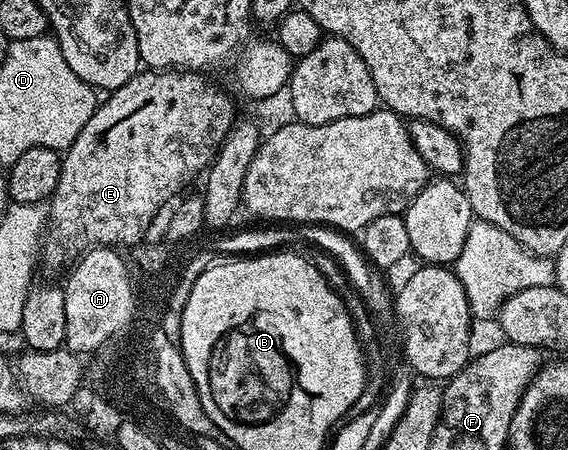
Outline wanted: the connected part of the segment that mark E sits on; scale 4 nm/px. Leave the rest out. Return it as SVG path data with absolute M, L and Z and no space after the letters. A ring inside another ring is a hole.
M149 69L147 72L138 72L126 84L122 84L116 90L107 95L108 98L97 105L96 111L86 120L86 128L78 132L78 136L67 150L63 151L62 161L60 163L60 179L56 185L56 191L52 194L50 201L47 203L48 224L46 233L42 239L42 258L48 261L52 266L60 266L63 262L71 263L80 257L85 248L97 246L107 246L109 248L131 248L145 237L148 225L152 222L152 217L167 204L171 203L177 197L176 193L195 176L196 173L203 171L205 167L215 158L217 150L228 137L228 133L234 125L232 118L232 102L216 86L211 86L207 82L205 75L200 72L190 70L154 70Z

